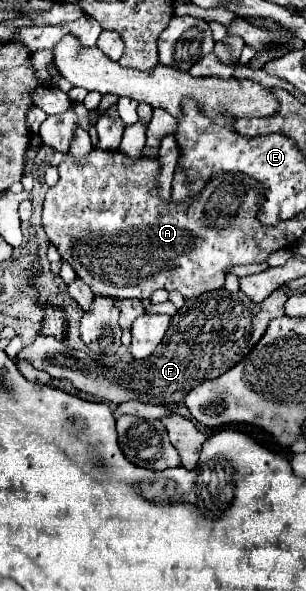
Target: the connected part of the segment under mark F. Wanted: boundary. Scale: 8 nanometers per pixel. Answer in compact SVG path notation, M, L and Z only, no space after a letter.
M219 289L219 291L209 291L203 293L199 297L187 299L185 305L171 317L171 325L167 335L163 337L163 341L159 343L159 347L147 357L147 359L133 359L133 361L113 361L113 363L99 363L97 359L89 357L83 351L75 351L69 349L67 345L63 345L61 341L55 341L53 337L37 337L33 345L21 349L21 353L17 355L17 359L27 359L33 363L33 367L47 371L51 377L57 379L67 379L73 387L77 387L79 391L99 397L103 401L111 401L111 403L125 403L125 401L141 401L141 403L151 403L151 405L177 405L185 399L185 395L197 387L199 383L207 381L207 379L217 379L219 375L223 375L225 371L229 371L231 367L235 367L249 351L251 347L265 335L267 325L271 319L275 317L283 317L285 315L285 301L287 301L287 293L283 289L275 289L265 301L261 303L251 303L247 299L247 295L239 293L229 293L227 289Z

